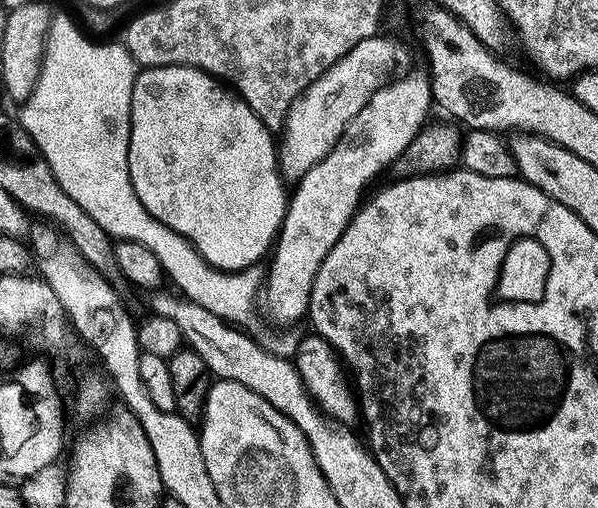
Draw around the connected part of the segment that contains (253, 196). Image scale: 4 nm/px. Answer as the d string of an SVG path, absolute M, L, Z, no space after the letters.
M148 67L140 70L135 77L131 98L131 136L127 160L129 177L133 181L133 189L141 205L145 205L148 213L157 221L161 221L161 225L173 229L189 240L198 255L211 267L216 267L219 271L244 271L246 267L256 266L260 262L258 259L263 254L264 258L272 250L289 202L288 188L283 188L285 180L279 173L276 136L259 120L257 113L249 109L247 102L240 99L234 90L224 86L213 74L196 67Z

